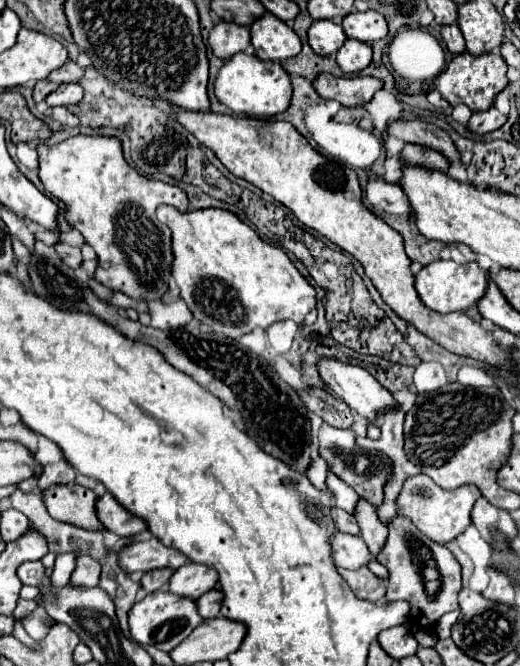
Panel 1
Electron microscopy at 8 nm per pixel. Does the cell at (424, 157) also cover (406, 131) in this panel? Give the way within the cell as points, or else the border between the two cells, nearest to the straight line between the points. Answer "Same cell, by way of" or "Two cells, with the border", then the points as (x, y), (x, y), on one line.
Two cells, with the border (406, 143), (431, 148), (432, 150), (439, 152), (442, 156), (445, 156), (451, 165)

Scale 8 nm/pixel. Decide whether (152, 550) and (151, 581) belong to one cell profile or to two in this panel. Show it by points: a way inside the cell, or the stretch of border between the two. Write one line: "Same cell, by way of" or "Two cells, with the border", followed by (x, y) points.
Two cells, with the border (145, 573), (151, 572), (152, 570), (159, 570), (160, 568), (173, 568), (175, 571)

